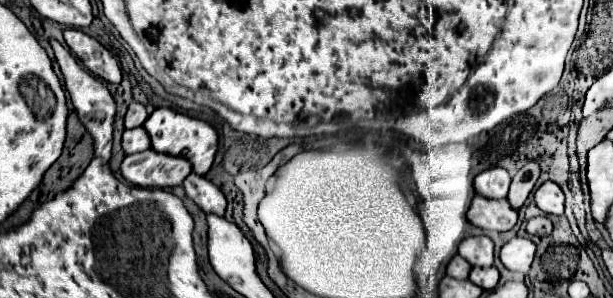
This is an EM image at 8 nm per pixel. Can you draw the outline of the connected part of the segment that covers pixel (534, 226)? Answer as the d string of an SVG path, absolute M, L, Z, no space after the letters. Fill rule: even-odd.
M536 216L526 222L526 232L536 234L536 236L550 236L552 232L552 222L548 216Z

